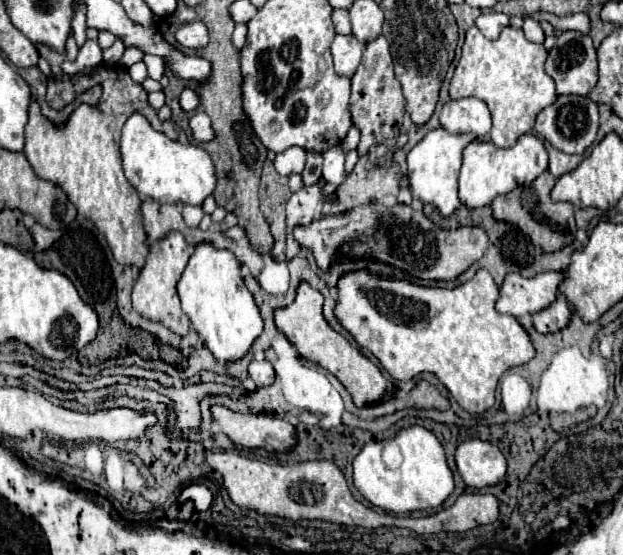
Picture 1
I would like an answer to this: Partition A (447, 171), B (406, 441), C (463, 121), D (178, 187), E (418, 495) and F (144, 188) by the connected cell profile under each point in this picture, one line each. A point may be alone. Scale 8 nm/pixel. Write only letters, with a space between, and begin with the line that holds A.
A
B E
C
D F

